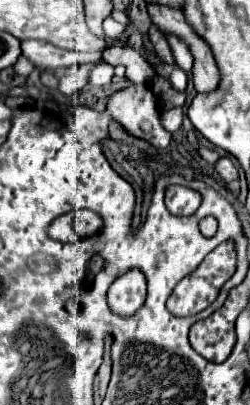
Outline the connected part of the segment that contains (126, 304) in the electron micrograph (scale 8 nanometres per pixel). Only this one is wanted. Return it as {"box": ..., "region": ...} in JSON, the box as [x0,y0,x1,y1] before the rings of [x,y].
{"box":[108,268,146,316],"region":[[[130,268],[126,274],[118,276],[108,290],[108,304],[112,312],[120,316],[132,316],[144,304],[146,298],[146,278],[138,268]]]}

